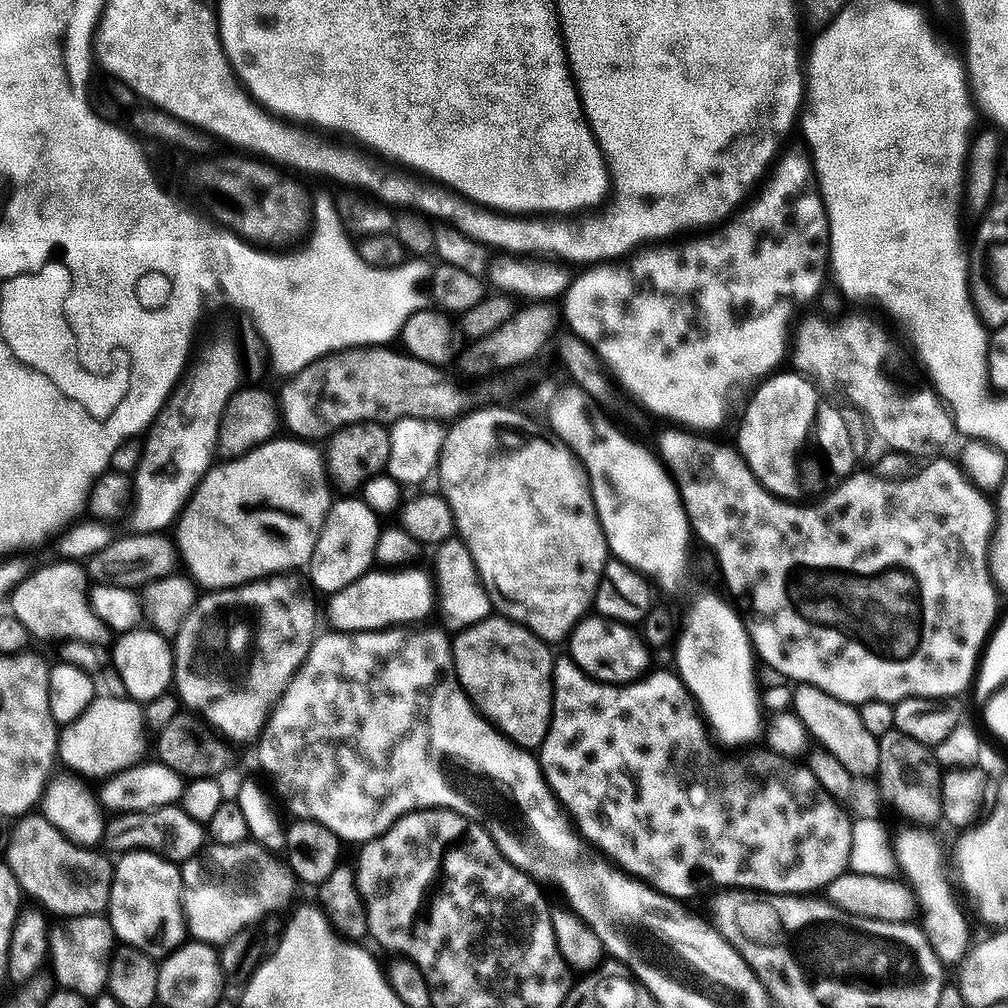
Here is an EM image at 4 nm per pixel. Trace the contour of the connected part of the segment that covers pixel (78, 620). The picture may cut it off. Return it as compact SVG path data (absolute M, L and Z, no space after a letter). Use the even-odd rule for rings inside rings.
M57 559L56 564L44 564L40 569L29 571L28 576L13 590L10 597L10 611L26 626L29 637L40 640L81 640L84 644L100 644L107 636L110 629L92 613L88 605L88 590L90 581L88 573L79 563Z

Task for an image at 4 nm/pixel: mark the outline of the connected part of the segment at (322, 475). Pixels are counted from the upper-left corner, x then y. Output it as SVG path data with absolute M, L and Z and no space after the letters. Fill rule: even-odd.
M299 438L280 439L259 444L244 456L213 463L176 517L174 547L179 563L182 568L184 564L183 571L201 589L237 588L265 576L292 574L297 571L295 568L303 569L310 554L314 554L314 542L318 542L322 522L334 503L326 456L315 443Z

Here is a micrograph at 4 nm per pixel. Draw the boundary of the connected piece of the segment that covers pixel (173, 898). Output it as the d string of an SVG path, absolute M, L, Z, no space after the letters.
M131 850L115 857L106 915L121 945L163 958L186 940L184 904L180 901L180 869L157 852Z

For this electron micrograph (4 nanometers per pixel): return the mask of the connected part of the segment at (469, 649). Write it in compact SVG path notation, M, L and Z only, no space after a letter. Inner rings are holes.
M489 614L485 620L459 629L451 637L452 661L456 678L476 711L485 716L502 735L519 748L539 749L546 738L552 717L552 661L554 652L549 645L533 634L525 624L519 624L499 614Z

